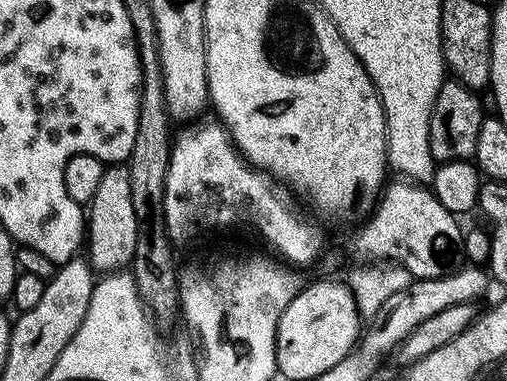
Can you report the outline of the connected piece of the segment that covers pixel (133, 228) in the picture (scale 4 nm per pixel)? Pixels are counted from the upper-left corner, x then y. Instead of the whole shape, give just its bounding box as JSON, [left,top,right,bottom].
[86,165,140,274]

